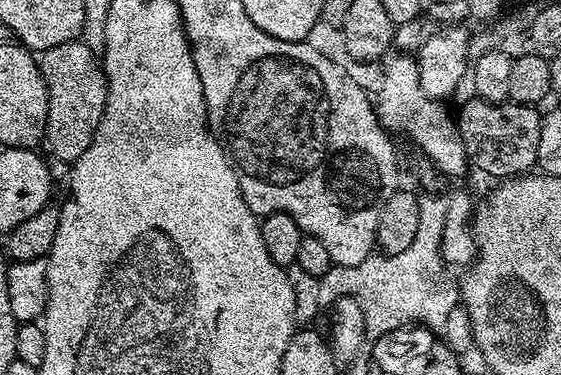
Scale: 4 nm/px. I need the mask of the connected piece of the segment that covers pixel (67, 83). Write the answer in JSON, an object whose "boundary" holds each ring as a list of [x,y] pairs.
{"boundary":[[[82,39],[49,47],[38,58],[38,63],[47,88],[47,122],[42,148],[47,148],[48,158],[73,163],[85,155],[103,118],[107,102],[107,79],[103,75],[103,66],[97,53]]]}

